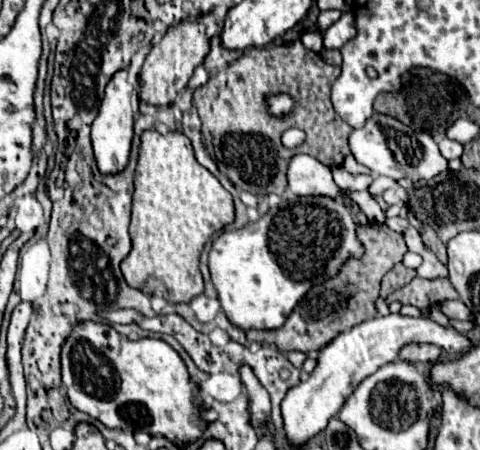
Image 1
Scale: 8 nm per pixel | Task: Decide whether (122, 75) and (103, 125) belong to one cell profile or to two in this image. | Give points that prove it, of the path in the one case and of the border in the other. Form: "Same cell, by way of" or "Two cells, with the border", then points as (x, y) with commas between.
Same cell, by way of (119, 95)

